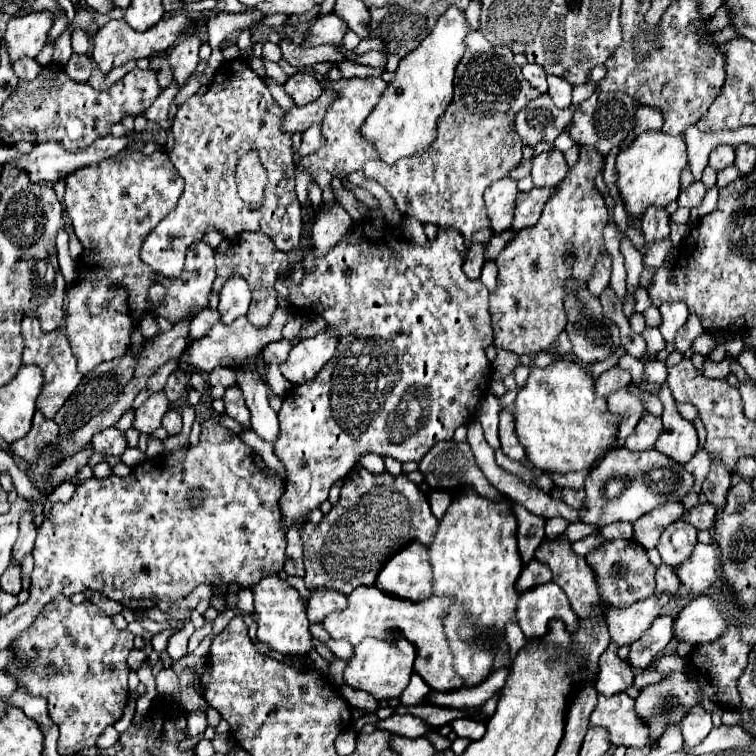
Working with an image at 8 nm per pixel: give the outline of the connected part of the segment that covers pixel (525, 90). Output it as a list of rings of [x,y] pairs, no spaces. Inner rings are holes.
[[[481,32],[469,34],[465,38],[465,44],[467,52],[459,62],[455,76],[455,96],[437,122],[437,138],[427,146],[427,150],[417,152],[409,158],[401,158],[393,166],[385,164],[383,160],[369,160],[363,166],[363,174],[371,180],[377,180],[391,194],[401,214],[411,216],[419,222],[431,222],[439,228],[455,228],[465,240],[487,244],[493,238],[493,230],[483,202],[483,192],[495,180],[507,178],[511,170],[521,164],[523,144],[519,136],[513,134],[511,122],[529,100],[538,98],[543,93],[529,86],[529,82],[521,74],[521,66],[513,62],[513,52],[509,52],[509,48],[493,48],[485,40],[485,36],[481,36]]]

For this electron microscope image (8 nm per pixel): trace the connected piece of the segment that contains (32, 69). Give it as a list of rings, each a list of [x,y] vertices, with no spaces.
[[[23,56],[23,58],[19,58],[19,60],[13,62],[15,74],[17,74],[19,78],[25,78],[25,80],[33,80],[33,76],[37,74],[39,68],[41,68],[39,62],[33,60],[33,58],[29,58],[29,56]]]

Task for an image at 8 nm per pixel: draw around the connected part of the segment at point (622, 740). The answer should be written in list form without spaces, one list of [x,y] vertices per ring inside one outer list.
[[[621,692],[611,698],[599,694],[599,704],[593,710],[591,726],[603,726],[609,730],[609,740],[617,746],[633,746],[643,748],[645,744],[653,744],[649,740],[649,730],[637,718],[633,710],[633,700]]]

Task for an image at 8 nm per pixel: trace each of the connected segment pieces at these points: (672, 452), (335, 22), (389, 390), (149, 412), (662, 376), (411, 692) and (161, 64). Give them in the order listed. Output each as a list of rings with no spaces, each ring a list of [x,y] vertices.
[[[675,408],[663,410],[663,432],[655,442],[655,450],[679,464],[687,464],[697,452],[697,432]]]
[[[331,12],[331,14],[319,18],[319,20],[311,26],[311,32],[309,32],[309,36],[305,38],[303,46],[341,44],[345,30],[347,30],[347,24]]]
[[[353,224],[349,234],[341,240],[341,244],[337,244],[327,256],[321,256],[321,258],[315,256],[315,270],[311,274],[305,274],[301,286],[291,286],[291,294],[289,294],[291,304],[295,302],[297,308],[311,308],[311,310],[313,310],[313,306],[317,306],[317,312],[325,318],[327,324],[341,328],[341,340],[339,340],[337,352],[325,364],[325,368],[313,380],[293,386],[283,398],[283,408],[279,412],[281,432],[279,432],[277,444],[273,446],[275,456],[287,468],[285,494],[281,496],[281,510],[285,514],[283,530],[287,530],[295,520],[305,516],[309,510],[313,510],[321,502],[325,502],[331,486],[335,482],[343,480],[353,470],[353,466],[357,464],[357,460],[361,456],[379,454],[383,458],[391,456],[399,462],[409,462],[409,460],[419,462],[437,442],[451,440],[455,428],[465,424],[467,418],[479,408],[481,398],[485,392],[489,392],[489,384],[491,384],[491,362],[485,356],[485,348],[493,344],[493,328],[491,328],[491,316],[489,316],[489,290],[485,288],[485,284],[481,280],[469,280],[465,276],[465,272],[461,270],[463,260],[465,260],[463,252],[465,252],[465,244],[463,244],[463,238],[457,236],[457,232],[439,230],[439,236],[435,242],[417,246],[417,244],[403,242],[401,238],[395,238],[383,226]]]
[[[163,390],[153,392],[135,412],[133,428],[137,428],[143,434],[151,434],[155,428],[161,426],[161,418],[169,410],[169,400]]]
[[[657,359],[648,360],[644,365],[646,374],[646,383],[657,384],[660,389],[667,377],[667,368],[665,364]]]
[[[413,672],[413,674],[411,674],[411,680],[409,680],[409,686],[401,692],[399,700],[401,700],[401,704],[405,704],[405,706],[423,704],[423,702],[427,702],[427,696],[429,696],[431,692],[433,692],[433,688],[431,688],[417,672]]]
[[[157,54],[157,62],[156,56],[150,58],[150,68],[155,70],[161,88],[167,88],[171,84],[171,80],[173,80],[173,68],[169,66],[169,58],[165,54]]]

